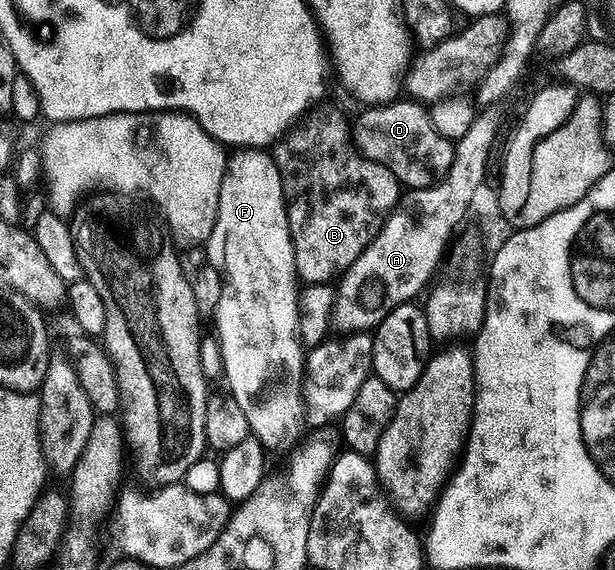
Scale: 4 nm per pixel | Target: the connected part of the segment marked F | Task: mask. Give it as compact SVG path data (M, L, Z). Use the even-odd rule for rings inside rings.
M240 146L233 152L236 153L231 153L228 156L228 165L224 171L222 186L218 194L218 214L214 222L214 230L206 242L208 260L220 272L224 282L222 286L222 298L218 298L218 310L214 317L214 323L216 323L214 336L220 342L220 353L222 354L222 362L224 363L222 380L228 383L227 391L238 402L238 406L242 406L243 412L246 413L249 433L255 436L264 445L265 449L285 448L285 450L288 450L301 439L300 427L305 427L306 424L304 418L304 396L302 393L304 357L306 352L301 345L300 331L298 330L298 302L296 301L298 295L298 277L296 274L296 259L294 258L292 235L290 234L290 226L288 225L288 205L284 194L284 180L281 178L280 171L276 165L276 157L271 151L265 150L263 147Z

